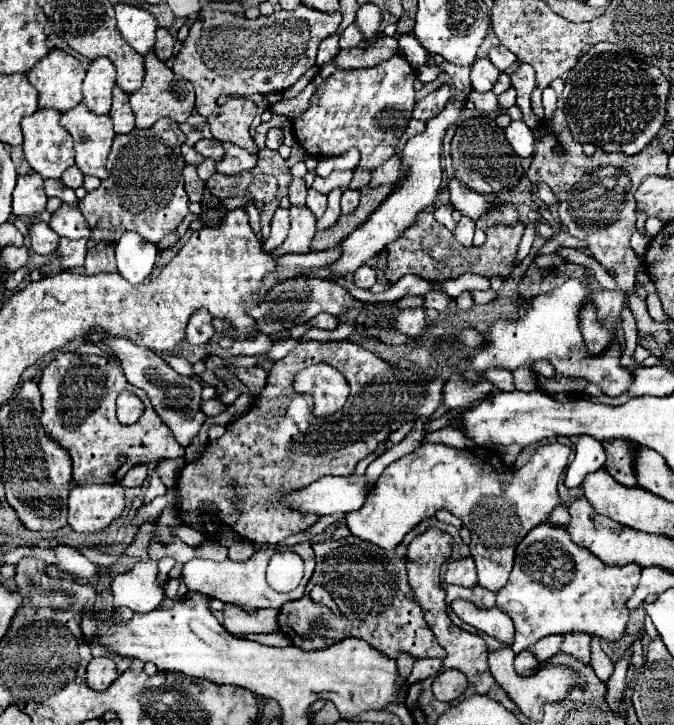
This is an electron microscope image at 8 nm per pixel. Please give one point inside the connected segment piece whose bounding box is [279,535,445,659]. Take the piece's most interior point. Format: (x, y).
(369, 584)

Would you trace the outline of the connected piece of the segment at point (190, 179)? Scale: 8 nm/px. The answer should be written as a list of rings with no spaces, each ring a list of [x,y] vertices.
[[[187,165],[187,167],[183,169],[183,179],[185,179],[185,191],[187,191],[189,201],[193,201],[193,203],[201,203],[205,183],[199,179],[197,169],[195,169],[193,165]]]

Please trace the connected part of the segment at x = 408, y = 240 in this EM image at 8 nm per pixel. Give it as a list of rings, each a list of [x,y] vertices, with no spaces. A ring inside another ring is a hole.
[[[423,211],[417,215],[413,227],[409,227],[405,235],[401,235],[401,239],[389,243],[387,247],[389,263],[387,263],[385,277],[389,281],[399,281],[407,273],[415,273],[427,281],[443,281],[443,279],[457,277],[461,273],[477,273],[477,275],[485,275],[487,279],[491,279],[493,275],[507,277],[509,267],[517,255],[517,245],[523,237],[523,229],[525,227],[519,221],[513,227],[493,225],[487,231],[487,239],[481,247],[463,247],[461,243],[455,241],[455,237],[447,227],[441,227],[441,223],[435,221],[433,213]]]

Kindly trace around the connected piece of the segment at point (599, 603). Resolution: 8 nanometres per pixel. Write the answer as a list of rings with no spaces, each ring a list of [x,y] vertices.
[[[539,523],[525,535],[515,553],[515,565],[507,585],[497,591],[497,607],[501,607],[515,623],[515,641],[511,648],[517,655],[547,635],[587,633],[607,641],[623,637],[629,609],[627,601],[635,593],[641,567],[635,563],[623,567],[607,567],[585,547],[569,541],[565,527]]]

